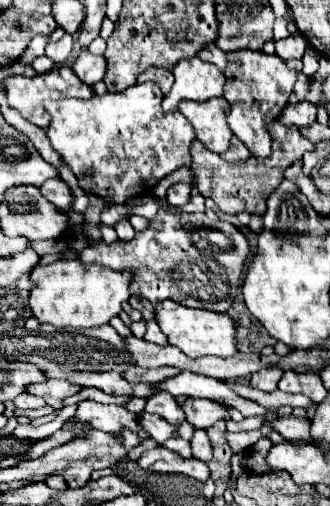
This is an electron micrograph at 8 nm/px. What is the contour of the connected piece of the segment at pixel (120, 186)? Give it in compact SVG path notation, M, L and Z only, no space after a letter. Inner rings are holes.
M147 81L121 93L93 95L87 101L45 103L51 115L47 137L87 193L97 193L113 203L127 203L131 197L151 191L171 171L191 165L189 147L195 141L195 129L179 111L163 113L161 97L161 89Z

